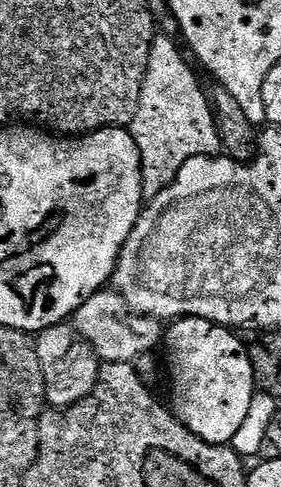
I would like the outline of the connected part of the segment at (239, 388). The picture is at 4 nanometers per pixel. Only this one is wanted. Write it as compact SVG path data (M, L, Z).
M176 319L165 328L164 348L170 366L170 399L168 406L193 435L221 447L233 444L240 425L250 419L254 407L256 376L247 344L237 339L228 327L219 327L207 319Z

